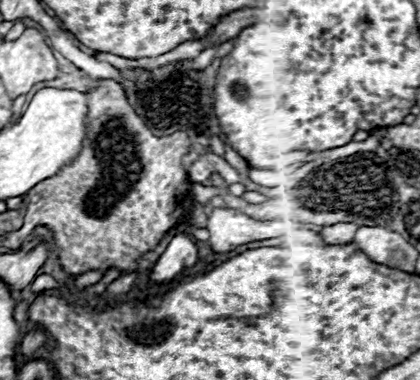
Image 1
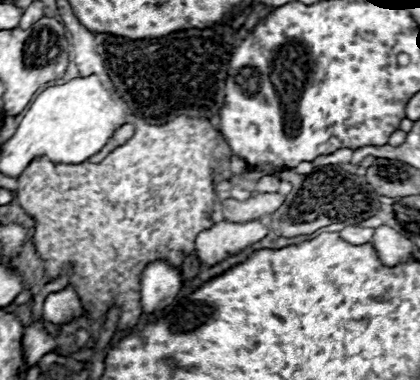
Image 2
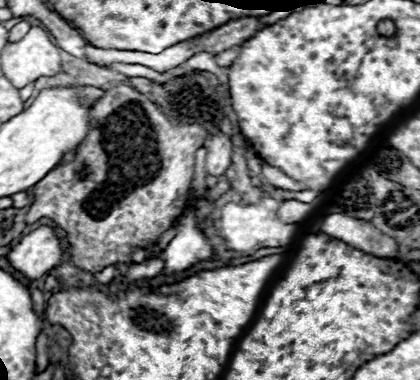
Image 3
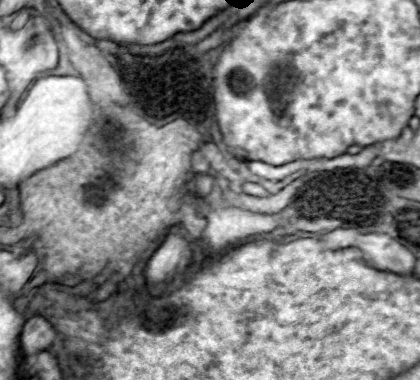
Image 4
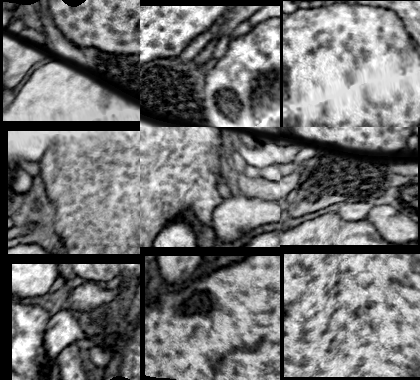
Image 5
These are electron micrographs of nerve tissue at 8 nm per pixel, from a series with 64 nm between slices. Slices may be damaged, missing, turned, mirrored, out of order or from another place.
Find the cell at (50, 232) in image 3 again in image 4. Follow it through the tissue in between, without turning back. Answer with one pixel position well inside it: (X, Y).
(10, 273)

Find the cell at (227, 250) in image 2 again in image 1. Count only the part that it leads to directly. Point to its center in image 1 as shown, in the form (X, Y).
(227, 229)

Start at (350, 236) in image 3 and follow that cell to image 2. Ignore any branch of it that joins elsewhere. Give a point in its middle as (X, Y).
(392, 249)

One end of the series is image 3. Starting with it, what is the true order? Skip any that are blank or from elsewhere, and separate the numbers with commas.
3, 1, 4, 5, 2

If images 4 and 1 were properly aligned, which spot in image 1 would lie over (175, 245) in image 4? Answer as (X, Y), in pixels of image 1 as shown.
(177, 255)

